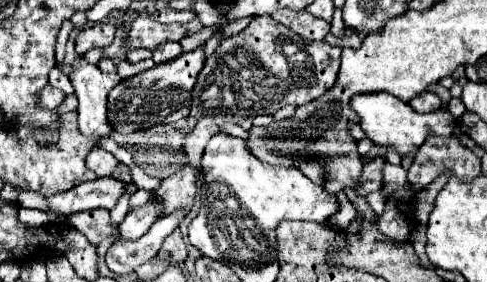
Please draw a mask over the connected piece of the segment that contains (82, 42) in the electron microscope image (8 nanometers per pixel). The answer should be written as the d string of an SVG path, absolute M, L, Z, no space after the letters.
M91 24L87 28L83 28L75 40L75 52L85 54L91 48L107 48L115 38L115 26L111 24Z

